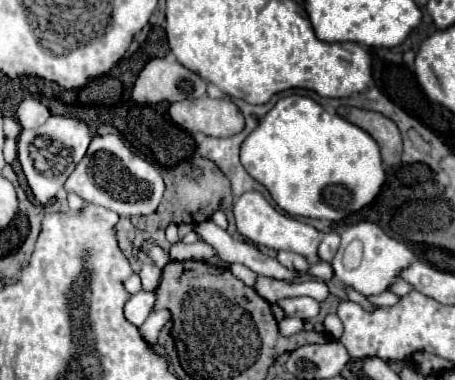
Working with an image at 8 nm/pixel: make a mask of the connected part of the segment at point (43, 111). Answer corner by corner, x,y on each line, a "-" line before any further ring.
25,97
17,109
17,117
23,129
33,129
45,123
51,117
51,113
43,103
35,101
33,97

